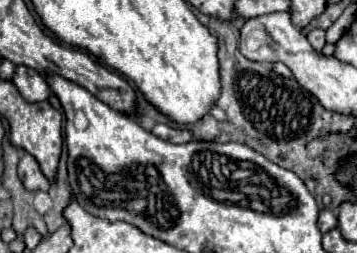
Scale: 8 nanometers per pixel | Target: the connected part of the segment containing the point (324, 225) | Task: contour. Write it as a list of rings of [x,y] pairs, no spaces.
[[[323,208],[321,214],[319,214],[317,224],[319,224],[319,230],[321,230],[323,234],[329,232],[329,230],[333,230],[333,228],[337,228],[337,216],[335,216],[335,212],[329,210],[329,208]]]

